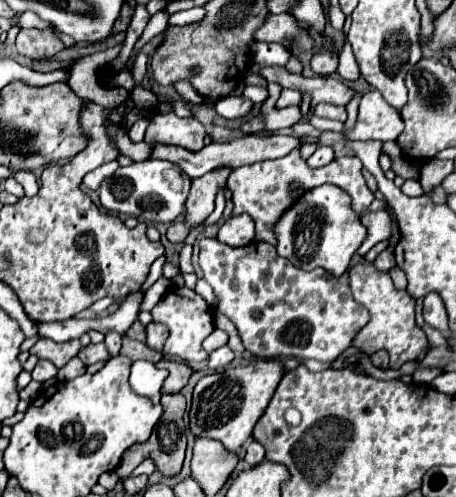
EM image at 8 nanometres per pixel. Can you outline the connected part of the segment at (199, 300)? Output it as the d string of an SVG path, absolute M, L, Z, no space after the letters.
M188 287L182 289L168 289L164 293L164 297L154 305L152 313L152 321L154 323L162 323L168 327L170 335L164 343L164 353L166 355L176 355L180 359L186 361L204 361L208 359L208 353L202 347L202 341L216 329L214 327L214 309L204 301L204 297L200 297L198 293L194 293Z

